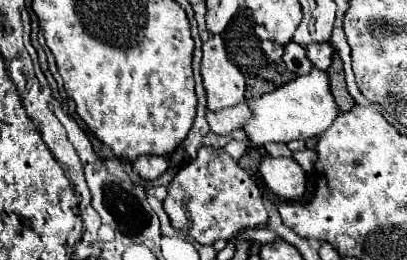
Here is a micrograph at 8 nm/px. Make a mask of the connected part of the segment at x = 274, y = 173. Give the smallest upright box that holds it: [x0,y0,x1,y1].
[259,159,305,199]

